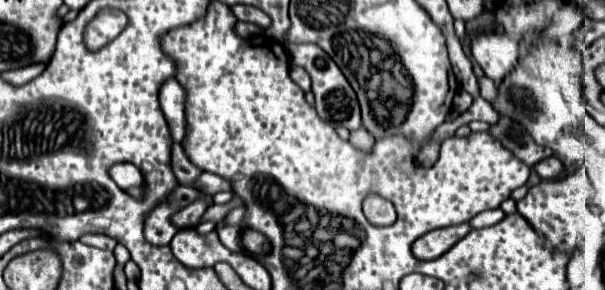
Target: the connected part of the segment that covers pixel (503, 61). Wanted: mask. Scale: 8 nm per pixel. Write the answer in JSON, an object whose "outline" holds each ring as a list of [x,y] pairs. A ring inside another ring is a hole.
{"outline":[[[482,32],[470,42],[472,58],[482,66],[484,74],[496,84],[514,68],[520,58],[518,40],[504,32]]]}

